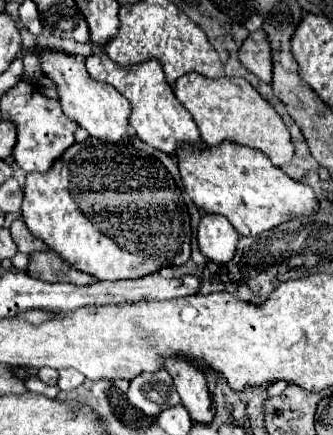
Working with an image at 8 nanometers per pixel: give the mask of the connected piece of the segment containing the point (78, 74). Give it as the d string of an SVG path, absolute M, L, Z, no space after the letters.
M43 49L41 53L41 65L47 77L51 77L57 83L59 89L59 101L67 117L75 119L79 127L83 127L91 137L109 141L109 143L129 143L129 115L131 107L129 101L111 85L93 81L91 75L85 69L85 61L73 55L67 55L63 51L49 51Z

